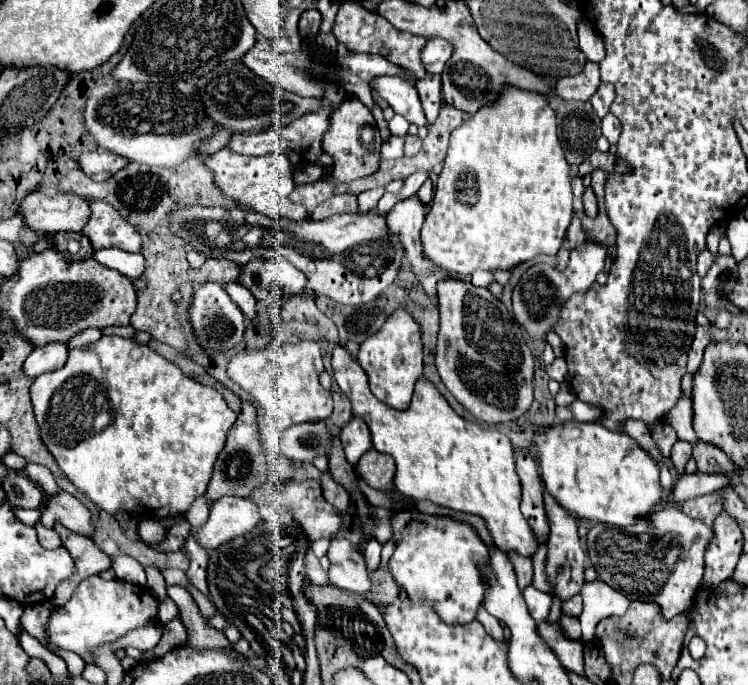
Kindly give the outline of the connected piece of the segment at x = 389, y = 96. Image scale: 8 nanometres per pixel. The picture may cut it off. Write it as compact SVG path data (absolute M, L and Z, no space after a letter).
M373 77L369 85L375 87L379 97L385 99L389 107L393 107L395 113L403 115L407 121L419 127L427 125L421 103L419 103L417 89L409 87L409 83L405 83L401 77Z

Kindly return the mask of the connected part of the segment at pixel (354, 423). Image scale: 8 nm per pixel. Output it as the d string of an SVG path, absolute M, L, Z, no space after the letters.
M355 417L341 429L339 439L343 445L345 457L351 465L355 465L361 459L361 455L365 455L369 449L373 449L369 427Z

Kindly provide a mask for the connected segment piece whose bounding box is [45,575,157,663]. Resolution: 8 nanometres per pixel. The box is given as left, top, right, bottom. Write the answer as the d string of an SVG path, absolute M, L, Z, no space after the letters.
M95 575L83 579L73 597L51 613L45 629L49 645L77 653L85 663L95 663L95 651L101 645L115 643L129 631L147 625L151 619L157 619L157 599L153 599L145 587L137 587L121 579L103 581Z

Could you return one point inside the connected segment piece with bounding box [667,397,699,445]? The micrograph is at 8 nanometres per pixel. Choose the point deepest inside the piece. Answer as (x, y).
(681, 418)

